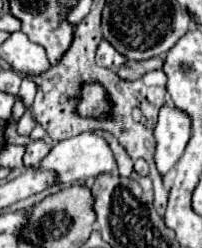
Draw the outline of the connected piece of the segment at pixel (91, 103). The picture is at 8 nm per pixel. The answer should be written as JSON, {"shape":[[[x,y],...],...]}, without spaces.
{"shape":[[[83,85],[79,113],[85,117],[107,117],[107,109],[111,109],[111,101],[103,93],[101,85]]]}

